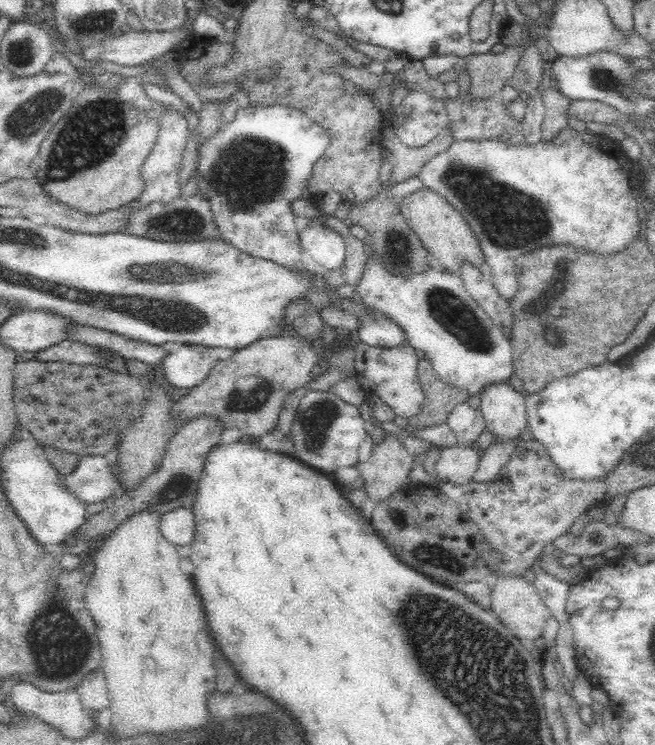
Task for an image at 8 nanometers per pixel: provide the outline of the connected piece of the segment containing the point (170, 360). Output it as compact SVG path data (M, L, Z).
M182 344L178 350L170 352L163 364L166 385L188 390L202 383L214 366L205 348L188 344Z

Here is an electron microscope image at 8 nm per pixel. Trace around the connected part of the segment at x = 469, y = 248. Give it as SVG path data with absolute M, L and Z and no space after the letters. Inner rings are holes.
M422 187L402 198L398 207L408 226L422 241L433 260L442 268L448 271L460 271L464 263L470 263L478 269L485 269L482 249L479 248L475 234L463 216L437 192L428 187Z

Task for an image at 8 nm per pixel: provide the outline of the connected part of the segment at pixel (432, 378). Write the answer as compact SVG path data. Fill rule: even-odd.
M422 356L422 360L418 361L417 376L420 385L422 385L425 400L421 405L422 409L420 410L420 413L412 419L407 419L408 429L404 431L407 431L409 435L410 431L414 429L425 429L427 426L447 422L450 412L452 412L459 403L466 402L469 398L468 392L454 392L448 390L448 388L446 388L446 386L441 382L441 379L435 375L433 367L424 356Z

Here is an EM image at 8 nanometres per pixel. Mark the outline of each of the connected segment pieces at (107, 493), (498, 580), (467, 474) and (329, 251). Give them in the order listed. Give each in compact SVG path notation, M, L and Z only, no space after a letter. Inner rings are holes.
M82 455L74 472L63 476L63 485L83 503L94 504L120 496L124 490L116 477L118 466L110 456Z
M500 575L494 579L495 583L491 587L491 606L489 610L499 618L506 629L519 639L528 638L528 640L535 640L543 636L543 629L545 628L546 622L553 614L540 598L535 584L525 580L522 575Z
M460 443L442 447L435 464L436 479L454 485L470 483L478 470L480 457L475 448Z
M310 218L298 238L301 252L310 254L318 264L327 270L336 270L342 266L342 262L346 258L344 255L346 254L345 240L333 228L324 226L316 218Z

